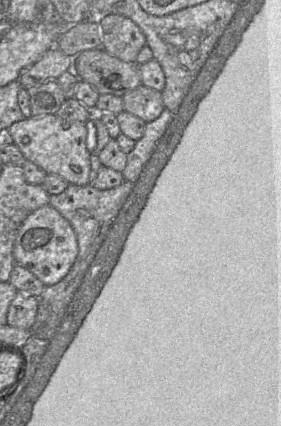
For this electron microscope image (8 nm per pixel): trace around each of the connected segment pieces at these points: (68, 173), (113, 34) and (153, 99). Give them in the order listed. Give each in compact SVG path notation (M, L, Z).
M48 114L14 122L8 131L26 161L34 163L47 174L60 176L69 184L80 186L89 184L91 154L86 144L85 122L65 120L56 114Z
M108 14L97 18L101 30L102 49L125 62L136 62L140 50L146 45L142 30L131 19L120 14Z
M142 84L123 95L122 100L123 110L146 123L158 118L164 109L161 92Z

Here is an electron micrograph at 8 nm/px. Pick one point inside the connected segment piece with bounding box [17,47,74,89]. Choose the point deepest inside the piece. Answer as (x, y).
(54, 62)

